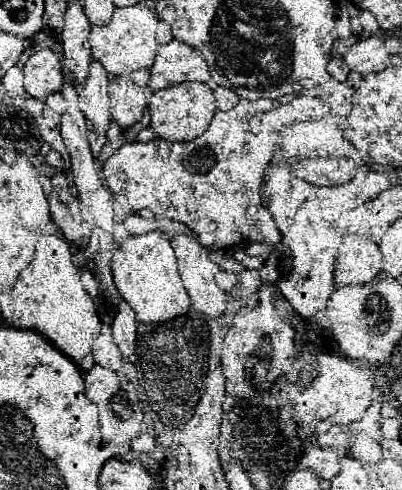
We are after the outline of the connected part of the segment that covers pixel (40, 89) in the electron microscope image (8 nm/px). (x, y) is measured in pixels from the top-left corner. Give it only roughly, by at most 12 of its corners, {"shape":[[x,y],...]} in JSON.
{"shape":[[37,48],[23,64],[25,92],[45,98],[61,90],[65,68],[59,54]]}

